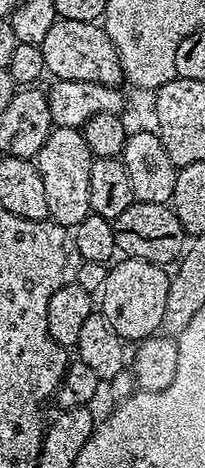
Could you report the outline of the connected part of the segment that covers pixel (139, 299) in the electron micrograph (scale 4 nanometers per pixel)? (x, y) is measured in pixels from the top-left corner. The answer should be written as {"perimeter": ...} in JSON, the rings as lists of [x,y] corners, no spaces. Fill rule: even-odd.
{"perimeter":[[[124,257],[119,261],[108,267],[106,285],[98,299],[99,310],[114,325],[114,333],[126,341],[148,339],[164,327],[169,272],[161,264],[141,259]]]}

